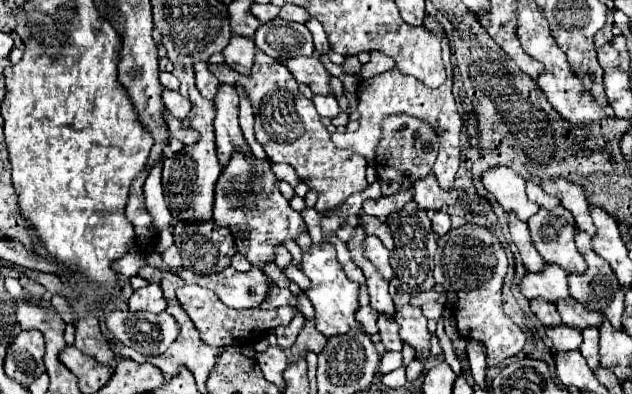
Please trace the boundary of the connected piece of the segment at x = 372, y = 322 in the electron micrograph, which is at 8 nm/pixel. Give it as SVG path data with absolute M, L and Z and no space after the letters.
M361 306L357 310L355 318L357 318L357 322L363 326L363 330L367 334L375 334L377 332L377 318L379 318L379 314L371 306Z

